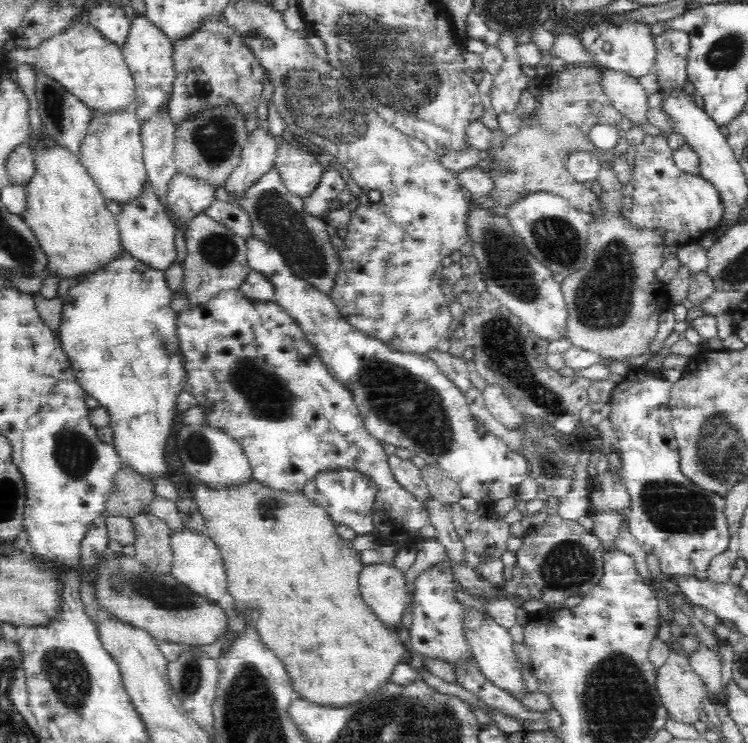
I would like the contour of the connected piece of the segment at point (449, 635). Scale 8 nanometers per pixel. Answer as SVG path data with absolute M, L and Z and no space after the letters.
M444 566L430 568L414 578L413 602L416 605L413 606L413 621L408 634L409 649L428 657L439 657L449 663L458 656L470 656L458 616L461 603L454 597L453 581L451 571Z

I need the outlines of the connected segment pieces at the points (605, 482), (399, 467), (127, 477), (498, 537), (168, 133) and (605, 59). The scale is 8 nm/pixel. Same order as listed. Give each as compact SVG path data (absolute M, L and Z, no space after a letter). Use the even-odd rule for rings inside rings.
M610 472L598 475L598 477L601 480L602 491L590 497L591 505L588 507L588 513L593 515L603 509L616 509L622 512L631 503L623 483L618 480L618 476Z
M386 455L388 466L394 475L394 478L401 483L402 487L414 494L418 501L424 501L429 492L421 476L421 470L418 469L408 458L400 458L398 455Z
M123 466L115 476L114 488L105 505L104 513L112 517L134 519L149 512L150 502L155 498L152 483L142 473L130 466Z
M456 503L452 507L454 526L460 542L464 545L465 561L480 577L489 583L499 586L503 579L503 563L501 557L507 551L506 541L510 535L509 525L504 521L490 522L481 518L476 512L464 510L460 504Z
M164 102L141 123L143 161L147 178L153 182L165 202L165 193L170 180L177 173L173 159L175 124L170 116L169 104Z
M616 14L602 19L594 27L584 28L577 39L583 53L597 69L609 69L632 77L648 75L655 64L655 41L650 24L644 19L634 19L630 14Z

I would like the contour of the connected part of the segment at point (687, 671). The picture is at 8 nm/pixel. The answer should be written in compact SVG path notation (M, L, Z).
M670 652L666 664L657 668L657 687L669 716L678 721L698 722L708 688L689 663L688 654Z

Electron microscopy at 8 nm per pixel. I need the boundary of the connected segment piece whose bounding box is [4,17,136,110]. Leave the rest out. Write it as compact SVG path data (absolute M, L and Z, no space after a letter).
M76 17L71 20L62 30L58 30L54 35L43 39L38 47L28 49L16 48L11 52L6 52L4 65L14 70L18 64L27 63L28 65L38 66L40 71L46 73L54 81L64 86L66 91L77 95L82 102L85 102L91 110L120 110L130 108L135 98L135 83L128 69L127 62L121 54L121 47L117 43L110 41L102 34L102 30L94 27L90 22L82 22L81 18Z

